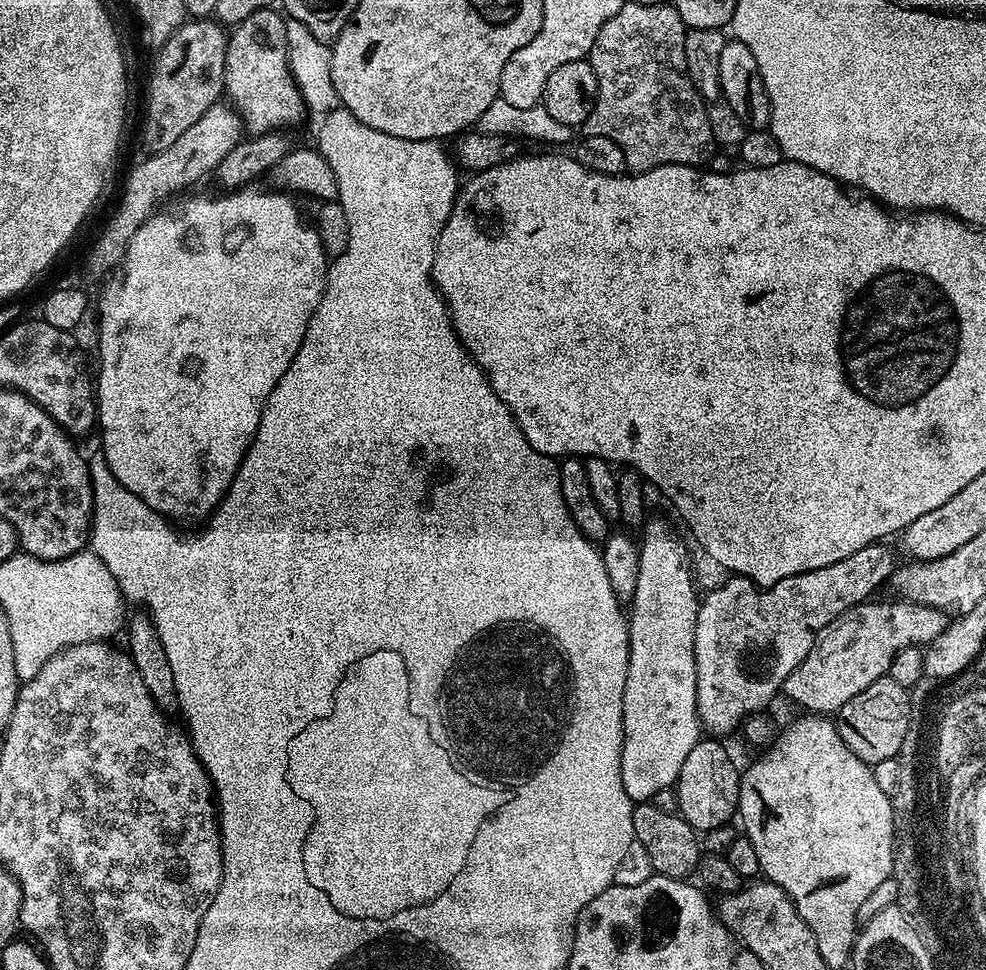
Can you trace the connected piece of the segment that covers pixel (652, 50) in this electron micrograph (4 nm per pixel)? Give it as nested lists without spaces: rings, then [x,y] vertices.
[[[626,2],[622,10],[618,10],[618,14],[598,30],[598,38],[594,38],[590,63],[598,82],[598,94],[594,110],[590,118],[586,118],[582,132],[585,136],[601,136],[610,138],[610,142],[618,142],[629,173],[649,172],[658,166],[671,164],[700,166],[713,155],[714,141],[708,109],[688,76],[685,31],[678,10],[671,3],[642,6],[638,2]]]

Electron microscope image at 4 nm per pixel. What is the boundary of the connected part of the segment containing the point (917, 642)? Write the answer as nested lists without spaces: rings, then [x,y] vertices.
[[[892,598],[889,604],[865,602],[846,610],[814,638],[810,654],[786,678],[782,692],[808,714],[835,714],[870,682],[888,675],[888,667],[903,648],[927,646],[950,620],[938,608]]]

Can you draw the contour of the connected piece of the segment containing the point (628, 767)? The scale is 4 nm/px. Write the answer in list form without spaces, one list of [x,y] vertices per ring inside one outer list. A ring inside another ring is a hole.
[[[649,519],[642,529],[642,539],[639,541],[640,557],[638,558],[638,586],[630,601],[628,616],[628,669],[626,670],[626,690],[622,694],[622,722],[624,723],[624,741],[620,747],[620,777],[622,786],[626,786],[626,794],[634,802],[648,802],[658,790],[666,790],[675,785],[678,774],[682,770],[682,762],[686,762],[686,754],[694,750],[694,746],[702,739],[702,725],[698,714],[696,691],[698,678],[694,666],[694,626],[698,618],[701,597],[696,596],[696,584],[692,581],[692,568],[688,565],[688,548],[680,541],[680,536],[664,520]]]

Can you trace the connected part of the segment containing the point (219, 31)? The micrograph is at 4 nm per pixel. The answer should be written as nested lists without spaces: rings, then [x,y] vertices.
[[[192,18],[182,25],[155,53],[152,77],[148,80],[148,113],[144,116],[144,144],[149,153],[166,150],[187,129],[225,95],[224,63],[229,33],[225,25],[212,18]]]

